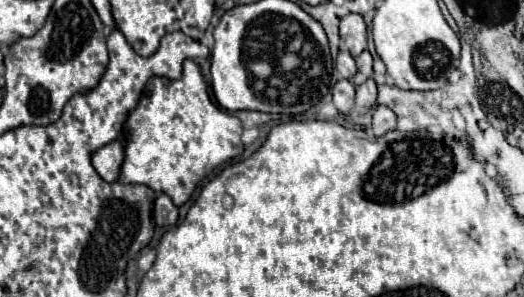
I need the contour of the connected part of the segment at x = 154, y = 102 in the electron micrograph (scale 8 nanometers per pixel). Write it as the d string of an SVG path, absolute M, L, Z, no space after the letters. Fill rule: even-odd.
M185 59L179 79L149 79L139 105L127 115L123 131L125 163L121 163L119 181L147 185L155 193L165 193L177 207L193 195L201 179L243 153L241 121L219 111L207 93L199 65L191 59Z

